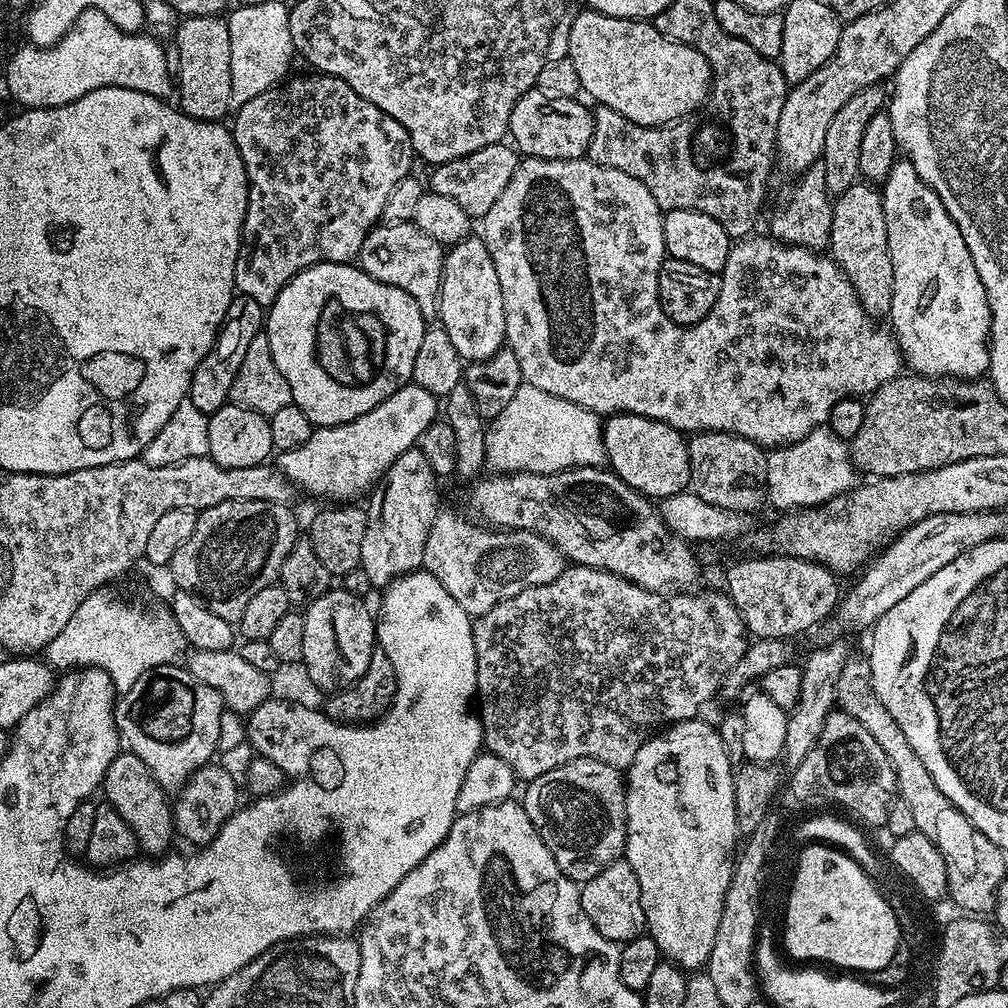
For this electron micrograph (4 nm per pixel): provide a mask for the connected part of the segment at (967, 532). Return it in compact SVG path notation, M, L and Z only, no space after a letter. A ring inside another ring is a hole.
M996 510L991 512L939 512L930 514L903 529L895 537L897 540L884 553L881 551L855 577L857 578L856 585L849 592L847 589L843 593L834 613L834 621L836 620L837 626L844 630L848 628L871 629L872 625L880 621L882 614L886 614L886 610L898 606L898 602L902 602L902 598L906 598L910 590L922 586L922 582L938 574L942 566L954 562L954 558L958 558L963 552L968 552L974 546L982 546L982 542L990 542L1003 537L1005 535L1004 520L1000 516L1003 515Z

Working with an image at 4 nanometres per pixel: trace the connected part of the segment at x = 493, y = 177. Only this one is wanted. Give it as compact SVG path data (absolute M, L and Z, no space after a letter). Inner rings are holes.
M501 142L490 146L482 146L482 150L474 150L474 154L466 154L462 158L454 158L445 164L435 165L431 169L432 184L430 180L430 188L431 191L442 194L446 198L454 198L454 202L458 202L458 206L462 206L462 210L466 210L468 216L483 218L490 210L490 206L494 206L494 202L498 202L498 197L502 194L502 190L506 190L510 178L514 178L517 163L518 152L511 143Z

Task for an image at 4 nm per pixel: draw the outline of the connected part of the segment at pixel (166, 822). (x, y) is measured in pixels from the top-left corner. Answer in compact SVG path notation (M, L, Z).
M127 750L117 751L104 775L103 792L103 799L112 804L114 810L122 814L130 830L134 830L136 843L141 853L156 858L171 849L168 847L171 846L172 840L174 841L174 829L170 796L154 778L146 762L142 762L142 758L138 758L133 752Z

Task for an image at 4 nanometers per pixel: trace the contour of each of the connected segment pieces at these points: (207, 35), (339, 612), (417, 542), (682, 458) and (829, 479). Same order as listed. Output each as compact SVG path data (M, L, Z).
M223 15L218 16L190 16L181 19L176 25L176 30L174 33L174 41L176 40L176 56L174 52L174 64L176 64L180 69L175 69L174 72L174 84L178 89L178 96L180 92L180 101L178 101L178 107L181 112L186 113L190 118L195 120L215 120L217 122L223 121L225 119L224 115L231 113L233 108L230 104L230 94L231 94L231 38L230 30L228 29L228 21Z
M329 590L307 605L302 654L313 689L320 691L321 688L324 694L339 692L366 674L366 666L370 666L372 651L378 646L378 641L373 609L371 612L364 603L361 597L349 592Z
M417 446L403 452L371 489L366 503L368 517L360 567L366 570L373 589L383 590L395 577L417 571L423 565L430 526L434 526L434 518L442 510L436 483L436 472Z
M620 413L603 421L604 455L611 471L643 496L659 502L685 491L690 484L690 454L685 433L645 416Z
M826 426L816 428L806 438L771 449L764 461L766 500L780 510L799 510L823 506L836 496L851 492L858 484L850 448Z

